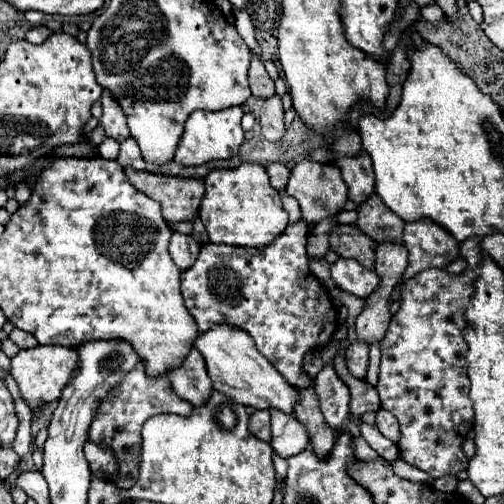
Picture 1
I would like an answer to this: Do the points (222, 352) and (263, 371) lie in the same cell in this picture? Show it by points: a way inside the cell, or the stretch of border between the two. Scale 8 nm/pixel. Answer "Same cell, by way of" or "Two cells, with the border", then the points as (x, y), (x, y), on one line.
Same cell, by way of (242, 364)

